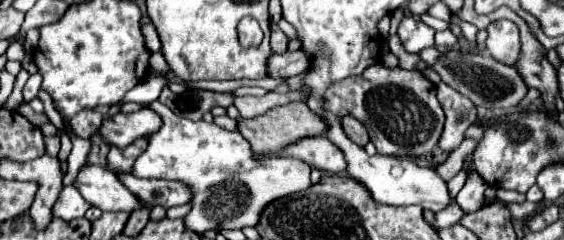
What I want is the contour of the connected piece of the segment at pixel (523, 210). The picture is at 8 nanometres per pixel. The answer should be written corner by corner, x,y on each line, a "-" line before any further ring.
543,201
541,203
537,203
537,205
533,205
533,203
511,203
511,205
507,205
509,207
509,211
511,211
511,215
515,217
515,219
525,219
525,217
529,217
531,213
535,213
539,207
543,207

